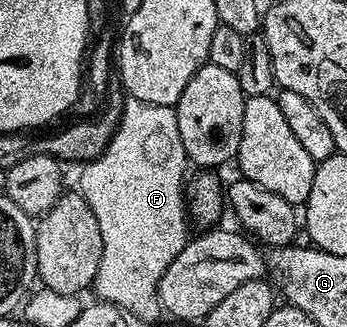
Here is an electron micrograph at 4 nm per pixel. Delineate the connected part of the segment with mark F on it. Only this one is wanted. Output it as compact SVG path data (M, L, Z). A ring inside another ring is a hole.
M127 96L126 104L122 107L122 121L114 132L114 137L96 160L87 161L81 166L82 174L78 177L77 188L88 207L92 207L96 223L118 225L118 233L126 233L126 249L146 249L146 261L150 261L150 269L162 269L162 257L172 263L170 257L176 259L188 242L186 165L188 166L188 158L180 139L177 112L168 105L153 105Z

